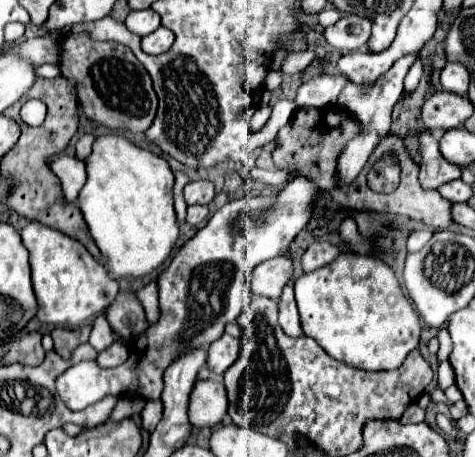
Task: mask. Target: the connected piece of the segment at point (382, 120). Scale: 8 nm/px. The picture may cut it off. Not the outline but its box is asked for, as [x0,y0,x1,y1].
[337,54,419,186]

